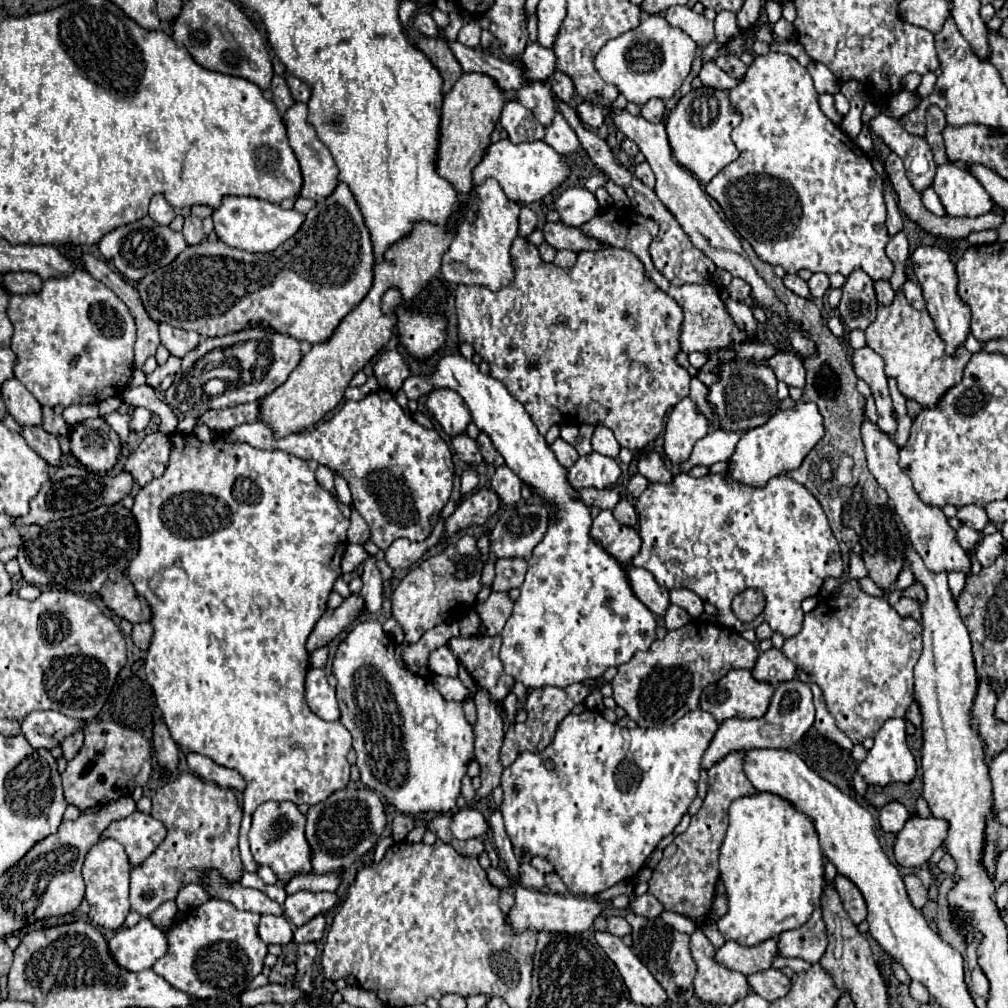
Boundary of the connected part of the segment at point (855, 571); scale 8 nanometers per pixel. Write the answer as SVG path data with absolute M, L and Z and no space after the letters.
M849 552L849 576L851 578L865 578L867 576L867 568L863 564L863 558L855 552Z

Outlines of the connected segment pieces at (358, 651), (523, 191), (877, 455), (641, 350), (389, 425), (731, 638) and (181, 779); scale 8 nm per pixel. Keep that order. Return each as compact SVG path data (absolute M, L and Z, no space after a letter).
M365 620L365 622L359 622L349 634L347 638L339 644L337 652L335 652L335 658L333 658L333 674L337 678L337 698L339 702L343 702L343 706L347 708L345 716L343 716L343 726L347 728L349 726L349 732L353 736L353 748L357 752L357 768L361 772L361 782L375 790L375 792L381 792L397 810L405 812L405 814L413 814L413 816L421 816L421 814L445 814L445 812L451 812L455 810L455 802L457 798L461 796L461 780L463 776L467 774L467 766L469 762L473 760L473 728L471 724L467 722L465 714L463 714L463 706L461 702L447 702L439 692L437 688L433 686L427 686L427 680L419 674L413 674L409 670L403 670L395 658L395 644L387 638L387 634L383 632L383 626L377 622L377 620Z
M499 140L487 148L485 158L473 170L473 184L477 186L483 184L487 178L495 178L509 200L531 204L559 188L569 178L569 174L571 174L569 158L555 152L549 144L541 140L525 144L511 144L509 140Z
M863 418L861 424L861 438L865 444L865 452L867 452L867 462L869 462L869 470L875 476L875 480L879 482L881 488L885 488L885 492L889 494L889 498L895 504L895 510L899 514L899 518L903 520L905 528L907 528L907 536L909 542L913 544L913 548L917 550L917 554L923 558L925 566L931 572L951 572L951 570L959 570L959 572L969 572L971 568L971 560L967 558L965 550L957 544L955 540L955 530L947 524L945 514L939 508L933 508L929 504L925 504L915 488L913 482L909 480L909 476L899 468L899 448L895 442L891 442L891 438L881 432L877 428L875 422L871 422L869 418Z
M519 236L511 244L511 258L515 278L509 286L497 292L479 284L457 286L459 342L473 344L475 352L489 362L489 374L503 382L509 394L525 406L541 436L553 424L603 424L631 452L649 446L663 430L665 414L689 394L691 376L675 362L675 354L681 350L681 306L661 292L645 274L641 260L623 248L603 246L597 252L585 250L567 272L567 268L557 268L553 262L541 262L539 250Z
M379 388L371 394L367 394L363 400L345 400L343 406L335 416L325 420L323 424L315 426L313 430L303 430L297 434L289 434L285 438L275 438L273 430L265 422L253 422L253 424L241 424L225 434L227 440L239 440L247 442L253 448L261 450L285 450L287 454L299 456L303 460L317 460L319 464L339 472L351 492L353 492L353 506L355 510L365 518L365 522L371 528L371 540L381 548L387 550L397 538L407 538L411 542L423 542L431 528L429 528L429 516L433 512L439 512L453 490L453 462L451 462L451 452L443 438L435 430L427 430L421 424L417 424L411 418L405 418L405 412L397 404L395 396Z
M695 620L695 624L691 622L691 624L683 626L683 628L669 630L667 636L663 640L655 640L647 652L637 652L627 664L619 666L617 676L611 680L613 698L615 698L617 706L621 706L627 712L627 716L637 722L637 726L643 726L643 728L669 726L669 724L675 724L687 712L697 708L701 690L707 684L717 682L729 670L737 670L737 668L751 670L755 660L757 660L757 654L759 654L757 646L747 642L745 638L741 638L737 632L721 628L721 626L713 624L713 622L705 624L705 622Z
M189 772L169 780L153 794L151 802L151 816L165 824L167 836L141 866L131 870L131 910L149 916L163 902L175 900L183 886L203 884L203 878L213 870L227 884L241 880L245 868L239 858L237 838L243 810L233 790L205 782Z

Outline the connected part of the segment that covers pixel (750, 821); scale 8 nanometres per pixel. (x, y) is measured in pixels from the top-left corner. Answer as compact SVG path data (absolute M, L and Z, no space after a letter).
M767 792L733 800L729 808L727 834L719 854L719 870L721 882L725 884L729 910L717 920L717 928L725 940L733 940L741 946L757 946L769 938L777 938L785 930L803 926L819 906L825 888L823 854L811 820L787 800Z

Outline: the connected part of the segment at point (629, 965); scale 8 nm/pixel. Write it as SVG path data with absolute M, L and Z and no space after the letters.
M597 932L595 940L617 966L621 978L625 980L625 986L629 988L629 996L635 1004L659 1006L667 1000L665 990L651 976L647 966L631 952L631 948L621 942L621 938L607 932Z

